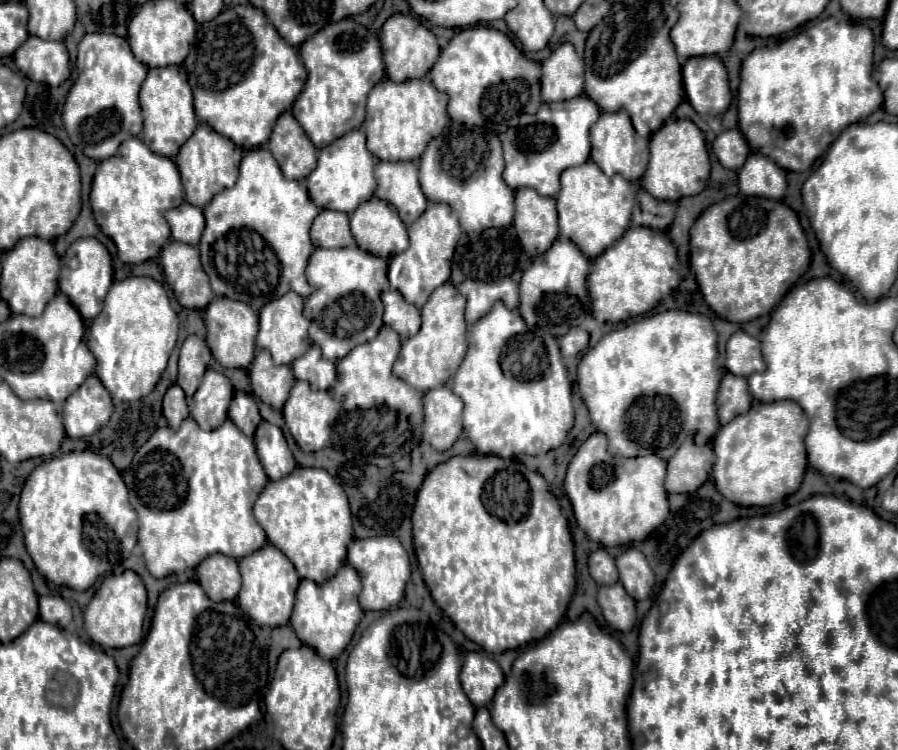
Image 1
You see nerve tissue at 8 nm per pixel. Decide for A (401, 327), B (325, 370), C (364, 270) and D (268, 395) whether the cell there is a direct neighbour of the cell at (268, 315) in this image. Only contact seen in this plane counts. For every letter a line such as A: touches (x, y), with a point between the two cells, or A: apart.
A: apart
B: touches (302, 355)
C: touches (309, 321)
D: touches (271, 357)

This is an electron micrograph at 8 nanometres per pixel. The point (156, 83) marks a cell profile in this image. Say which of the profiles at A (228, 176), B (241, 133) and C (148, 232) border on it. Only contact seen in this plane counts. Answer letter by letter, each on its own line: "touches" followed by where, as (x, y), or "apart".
A: touches (186, 141)
B: touches (191, 91)
C: touches (153, 151)

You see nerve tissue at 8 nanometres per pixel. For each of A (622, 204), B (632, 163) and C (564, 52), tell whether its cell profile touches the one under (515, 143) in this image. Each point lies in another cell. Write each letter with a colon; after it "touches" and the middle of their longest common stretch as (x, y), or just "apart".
A: touches (561, 174)
B: touches (591, 127)
C: touches (564, 99)

